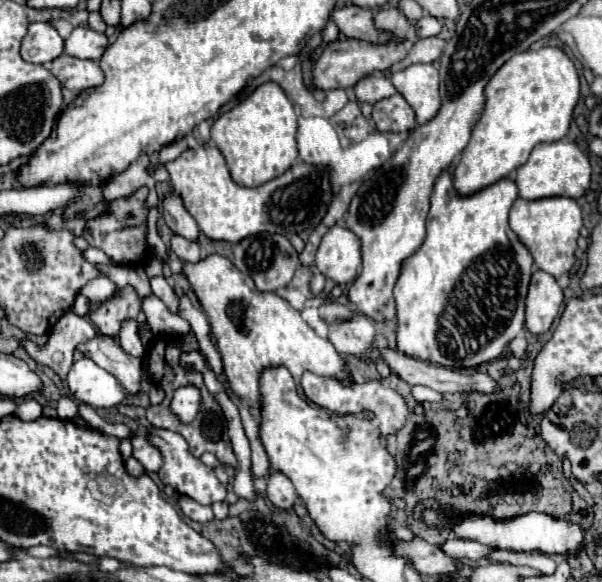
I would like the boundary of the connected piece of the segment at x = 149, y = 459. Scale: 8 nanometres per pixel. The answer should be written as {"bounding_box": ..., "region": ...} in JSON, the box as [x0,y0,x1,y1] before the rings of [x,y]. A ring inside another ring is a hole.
{"bounding_box":[132,425,162,473],"region":[[[140,425],[136,429],[136,433],[132,435],[132,447],[134,447],[134,459],[138,459],[142,463],[142,467],[146,469],[146,473],[150,471],[158,471],[162,465],[162,455],[160,449],[156,449],[156,445],[152,445],[148,441],[150,437],[150,429]]]}

